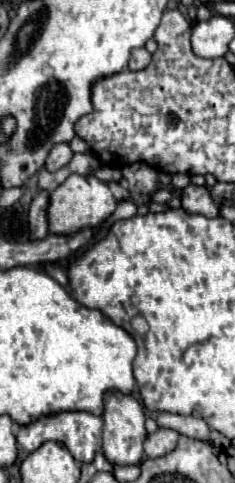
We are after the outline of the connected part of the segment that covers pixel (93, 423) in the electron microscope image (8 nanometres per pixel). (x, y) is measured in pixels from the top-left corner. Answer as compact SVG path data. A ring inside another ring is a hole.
M62 411L62 413L54 413L54 415L46 415L40 417L38 421L20 427L18 435L16 435L20 447L28 453L36 451L42 443L46 441L56 441L62 443L70 449L72 457L80 463L90 463L96 455L96 451L100 449L100 441L102 441L102 417L92 415L88 411Z

